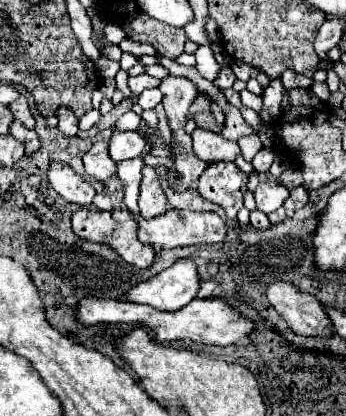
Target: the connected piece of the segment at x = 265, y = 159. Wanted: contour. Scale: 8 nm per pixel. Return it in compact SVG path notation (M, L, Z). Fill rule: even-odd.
M260 149L258 155L254 157L252 165L254 165L254 169L256 169L258 173L266 173L266 171L270 169L272 161L274 161L274 153L272 153L272 149Z

